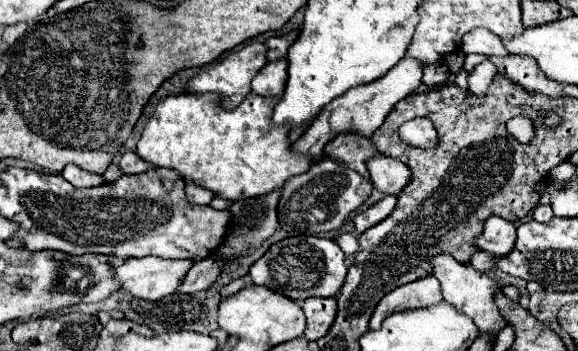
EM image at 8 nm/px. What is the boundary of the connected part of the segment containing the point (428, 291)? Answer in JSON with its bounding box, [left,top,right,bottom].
[370,275,442,329]

